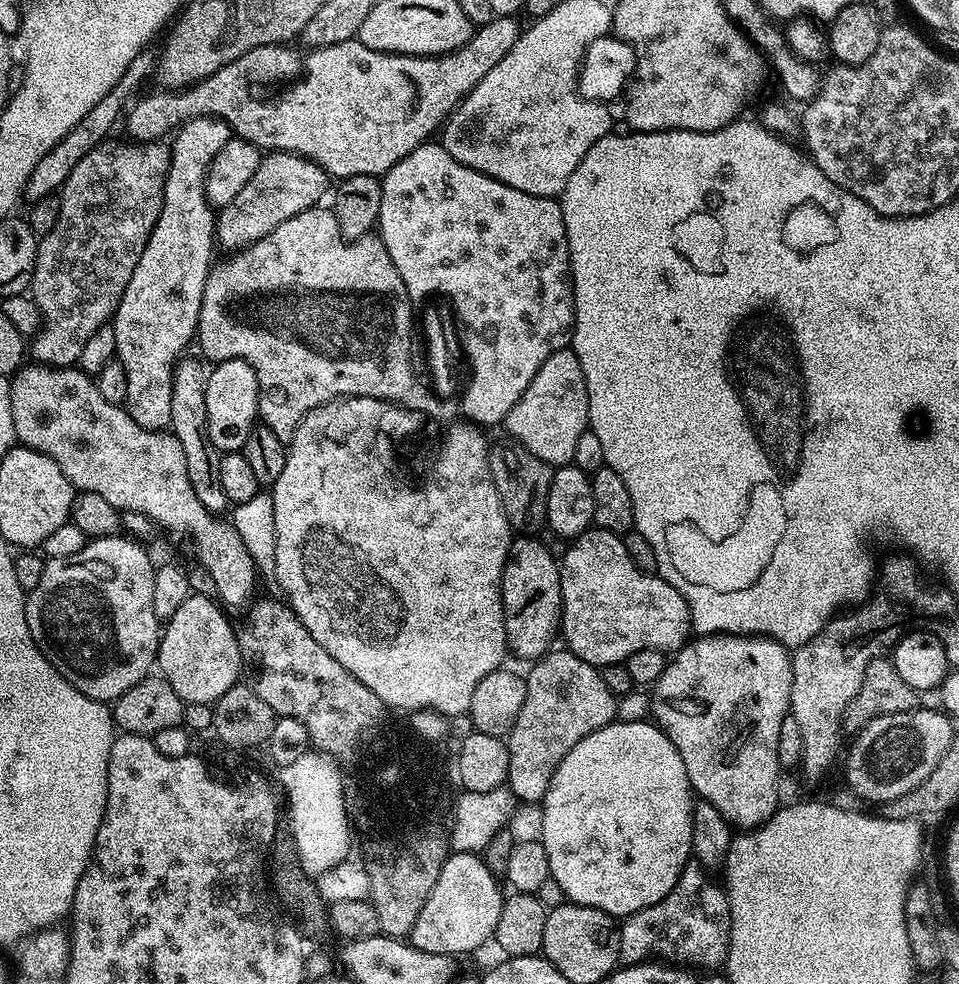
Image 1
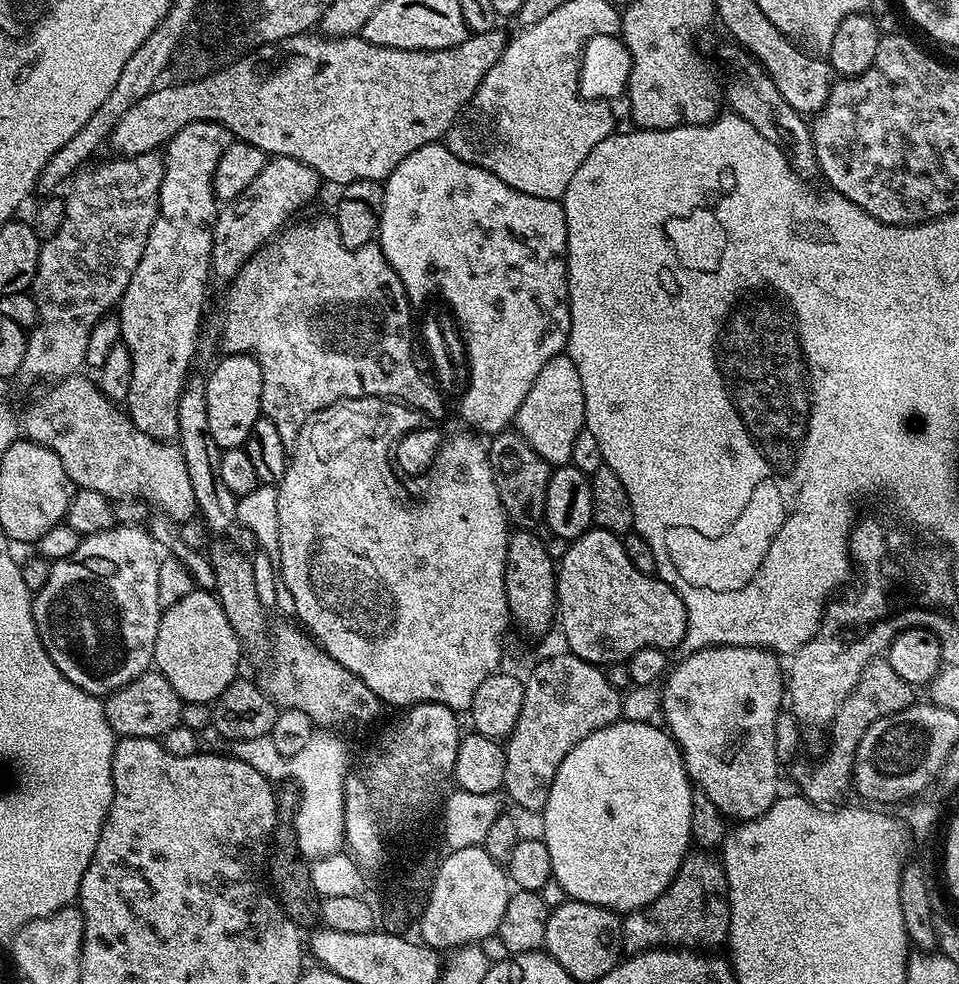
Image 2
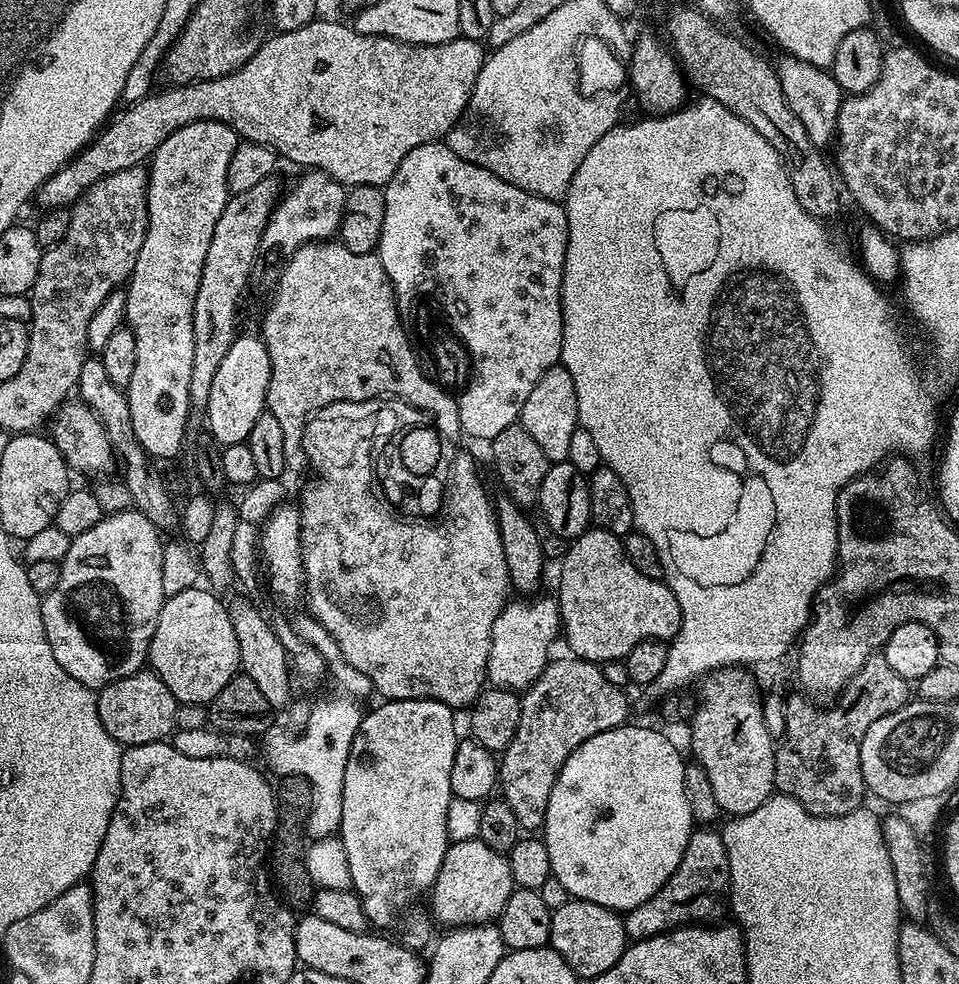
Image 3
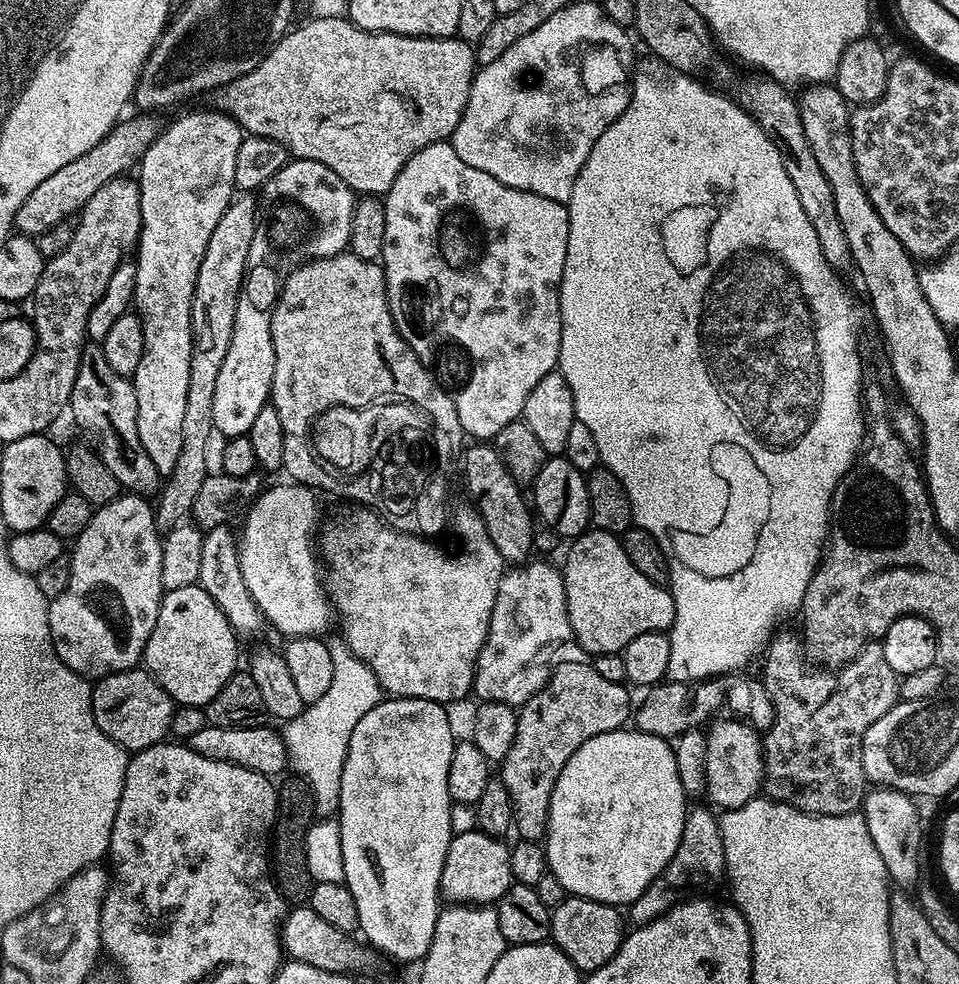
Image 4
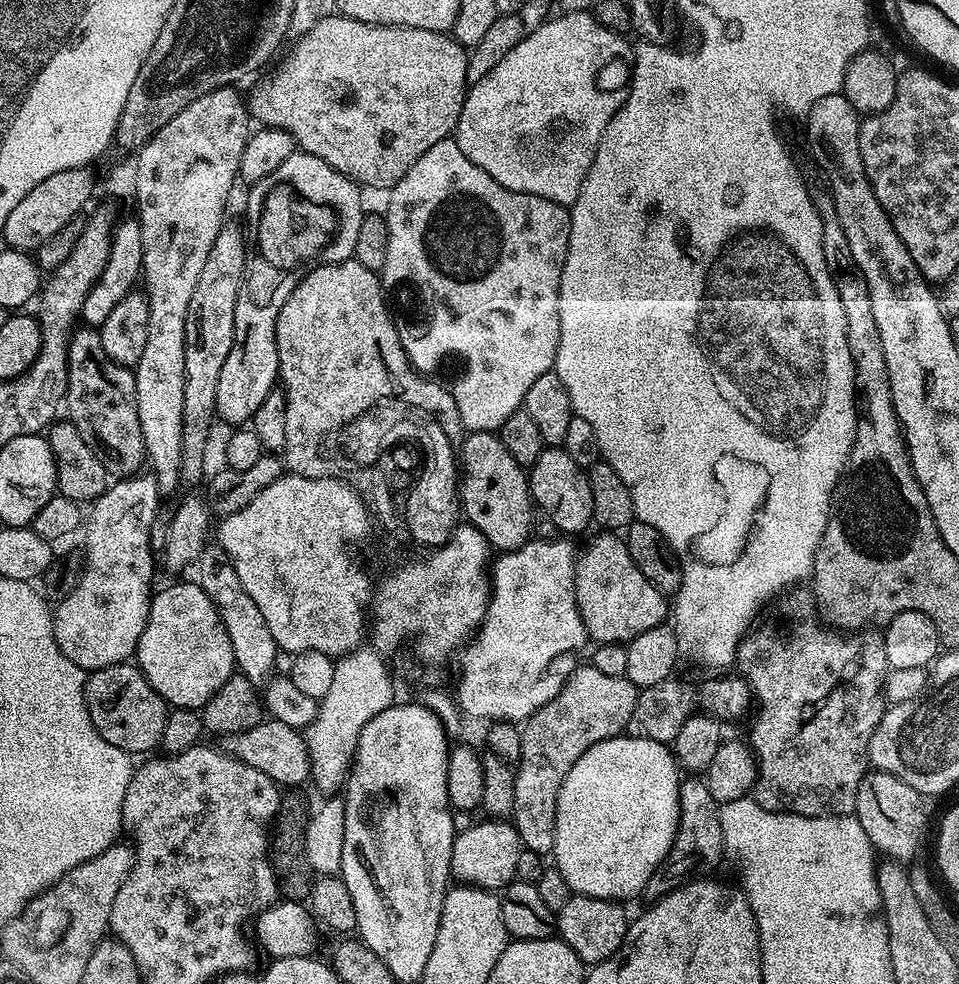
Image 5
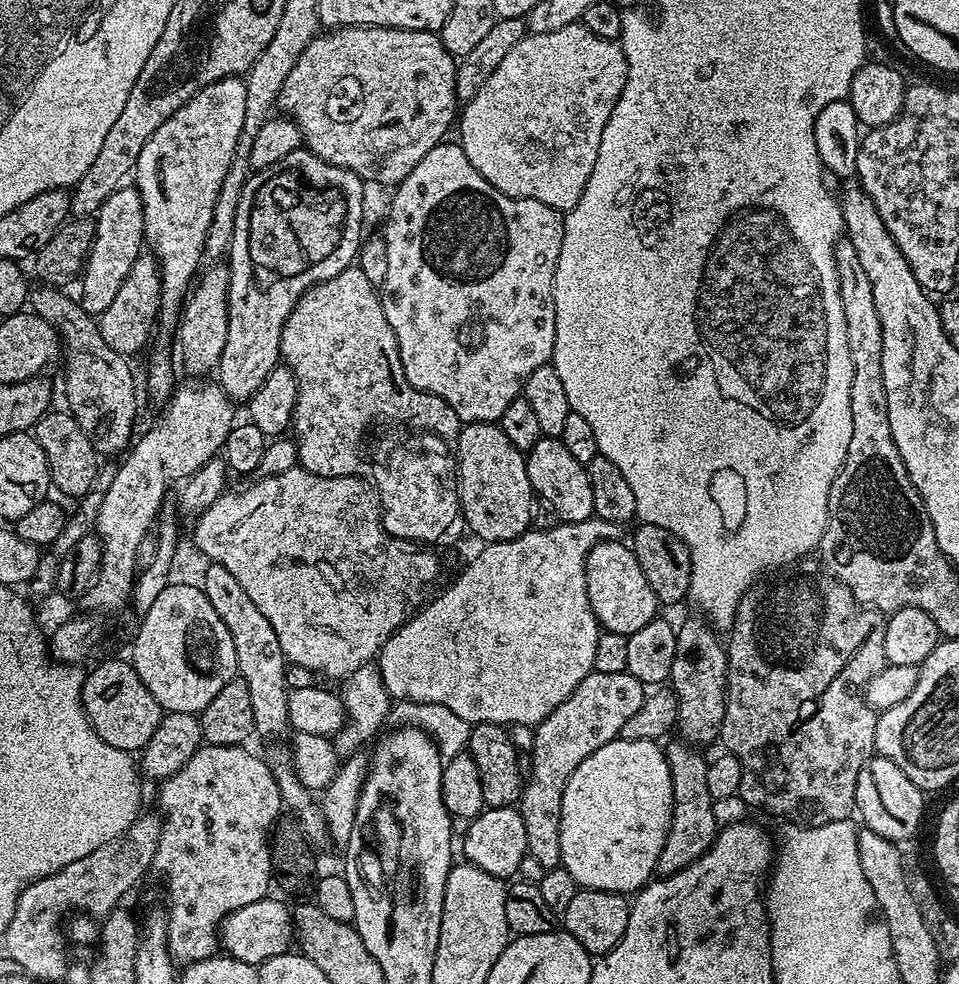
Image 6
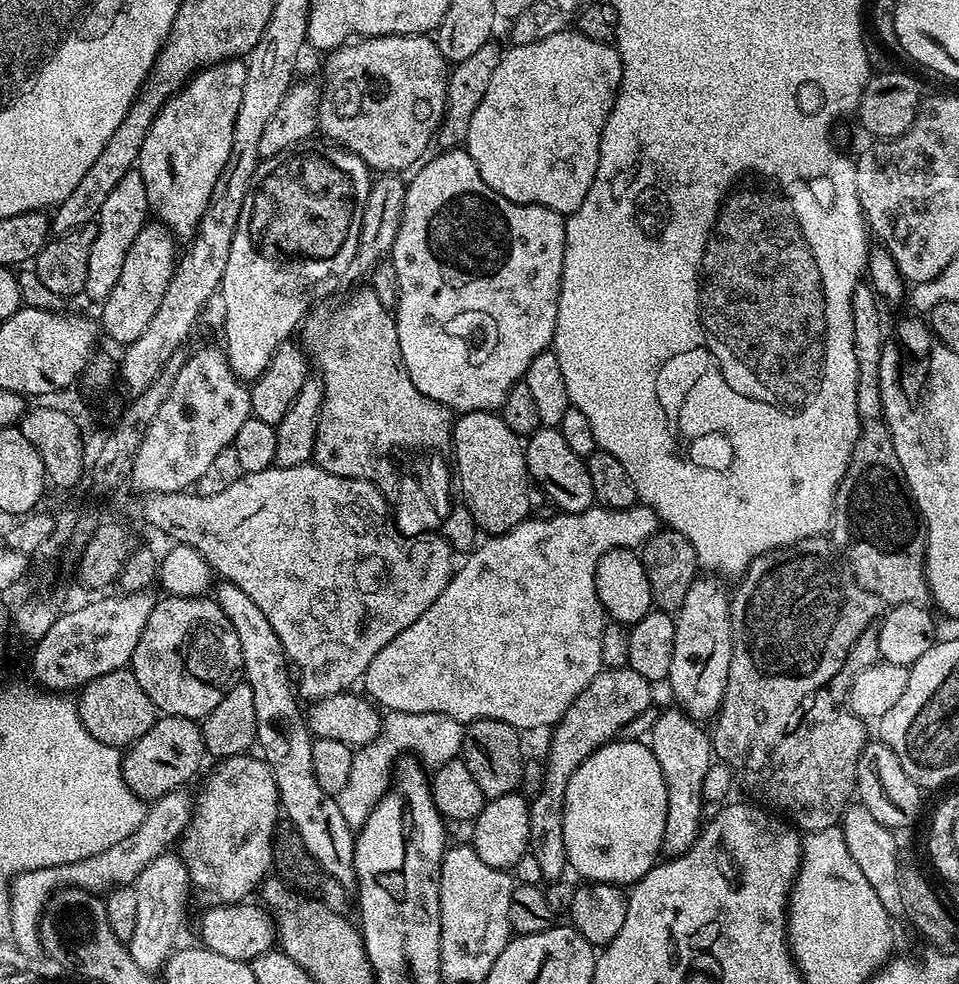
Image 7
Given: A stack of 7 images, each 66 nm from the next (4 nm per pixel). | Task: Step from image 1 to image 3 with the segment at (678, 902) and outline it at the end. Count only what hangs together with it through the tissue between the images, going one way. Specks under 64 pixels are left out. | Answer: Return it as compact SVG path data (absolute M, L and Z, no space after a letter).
M708 826L697 827L686 842L682 862L678 862L678 870L670 874L666 886L662 886L662 890L658 890L654 898L642 902L642 906L630 910L623 917L629 941L645 940L660 932L671 932L674 928L687 926L693 922L712 922L717 919L714 909L700 908L700 904L706 903L711 896L729 891L728 855L724 838L719 831L711 832L712 830Z

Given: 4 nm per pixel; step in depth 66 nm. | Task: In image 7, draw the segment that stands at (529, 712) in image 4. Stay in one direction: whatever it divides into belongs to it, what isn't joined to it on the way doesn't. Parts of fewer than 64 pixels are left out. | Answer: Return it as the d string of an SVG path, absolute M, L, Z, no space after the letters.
M609 668L598 675L578 694L578 698L566 710L566 714L551 729L552 741L548 744L548 764L543 765L544 785L537 796L531 797L528 805L530 814L530 838L528 852L538 858L538 867L544 880L561 879L569 871L564 837L564 803L566 786L576 767L596 749L619 737L620 731L631 719L651 709L653 685L633 668Z

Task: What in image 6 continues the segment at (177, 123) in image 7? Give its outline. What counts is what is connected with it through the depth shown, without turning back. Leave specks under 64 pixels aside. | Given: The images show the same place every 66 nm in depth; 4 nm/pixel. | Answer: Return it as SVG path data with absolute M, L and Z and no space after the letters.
M231 76L230 78L222 78L218 82L214 82L210 86L206 86L202 90L198 90L198 94L194 94L194 98L190 98L178 110L174 110L174 114L170 114L170 118L166 118L166 122L162 122L162 126L158 126L158 130L154 130L154 134L150 134L150 142L146 142L146 146L142 146L142 154L138 154L138 162L134 169L134 187L140 191L142 198L142 210L144 211L144 239L147 247L150 249L151 255L155 256L157 262L160 263L160 281L162 282L162 290L160 291L160 314L158 317L158 332L155 337L154 344L157 348L151 349L152 357L148 360L148 396L157 406L163 405L170 399L174 391L174 383L172 384L172 360L174 364L174 356L168 353L168 340L164 336L168 336L177 331L182 309L185 300L190 295L190 289L193 287L194 281L197 279L198 273L201 271L200 259L205 259L204 243L208 237L210 230L210 222L214 218L214 202L218 202L218 190L222 190L222 182L226 178L226 174L230 170L230 162L236 156L236 147L238 146L238 138L242 134L242 126L246 118L246 86L244 80L239 76Z

